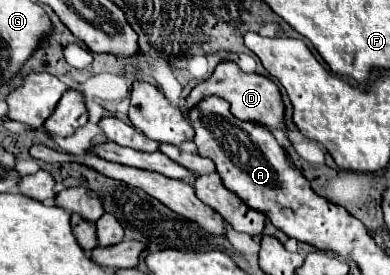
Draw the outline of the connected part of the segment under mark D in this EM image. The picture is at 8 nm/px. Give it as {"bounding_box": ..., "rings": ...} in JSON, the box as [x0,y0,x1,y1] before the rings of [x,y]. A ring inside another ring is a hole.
{"bounding_box":[184,60,284,130],"rings":[[[230,60],[220,62],[208,80],[196,84],[190,96],[186,98],[184,112],[188,112],[192,106],[196,106],[206,96],[224,98],[230,104],[230,112],[240,120],[260,122],[272,130],[284,130],[284,104],[282,104],[278,86],[266,76],[260,76],[256,72],[244,72],[236,62],[230,62]]]}

